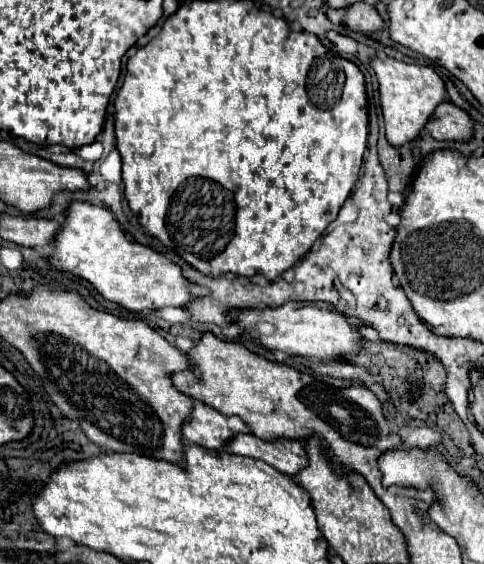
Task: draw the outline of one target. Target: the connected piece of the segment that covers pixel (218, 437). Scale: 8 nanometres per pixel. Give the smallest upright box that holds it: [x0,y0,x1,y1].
[183,404,251,450]

